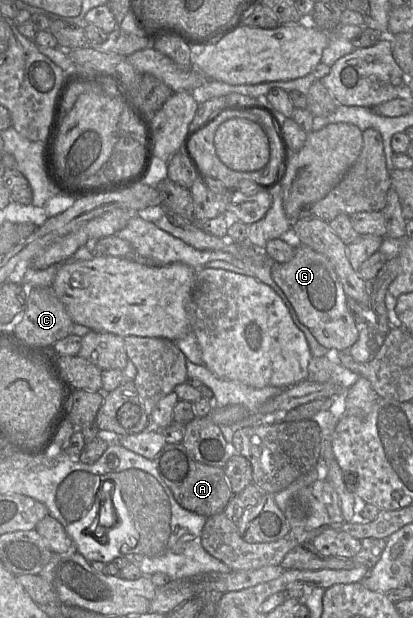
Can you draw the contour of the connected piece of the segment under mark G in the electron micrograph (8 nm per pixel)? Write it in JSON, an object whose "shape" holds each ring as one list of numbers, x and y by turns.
{"shape":[[303,244,295,245,294,257,286,263,275,262,271,268,275,283,294,308,298,319,328,349,347,351,359,338,359,325,353,318,347,295,331,262,321,253]]}

